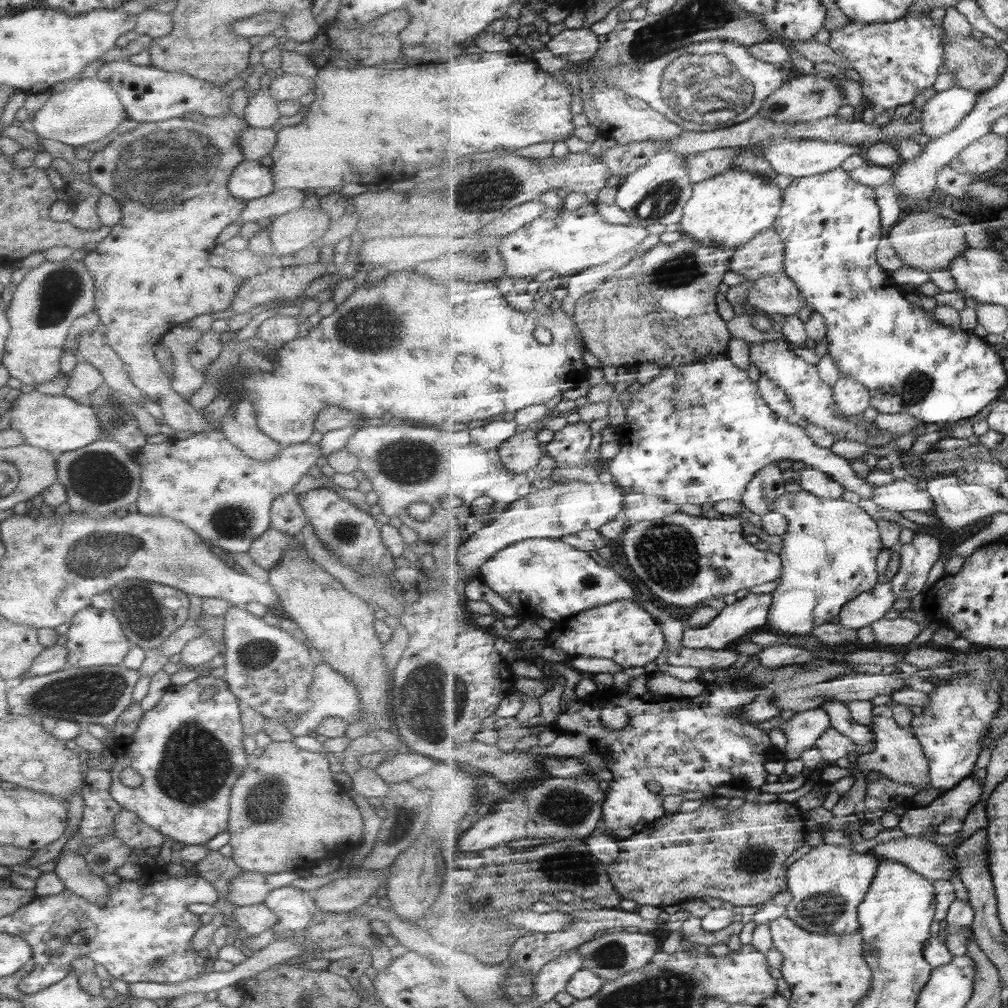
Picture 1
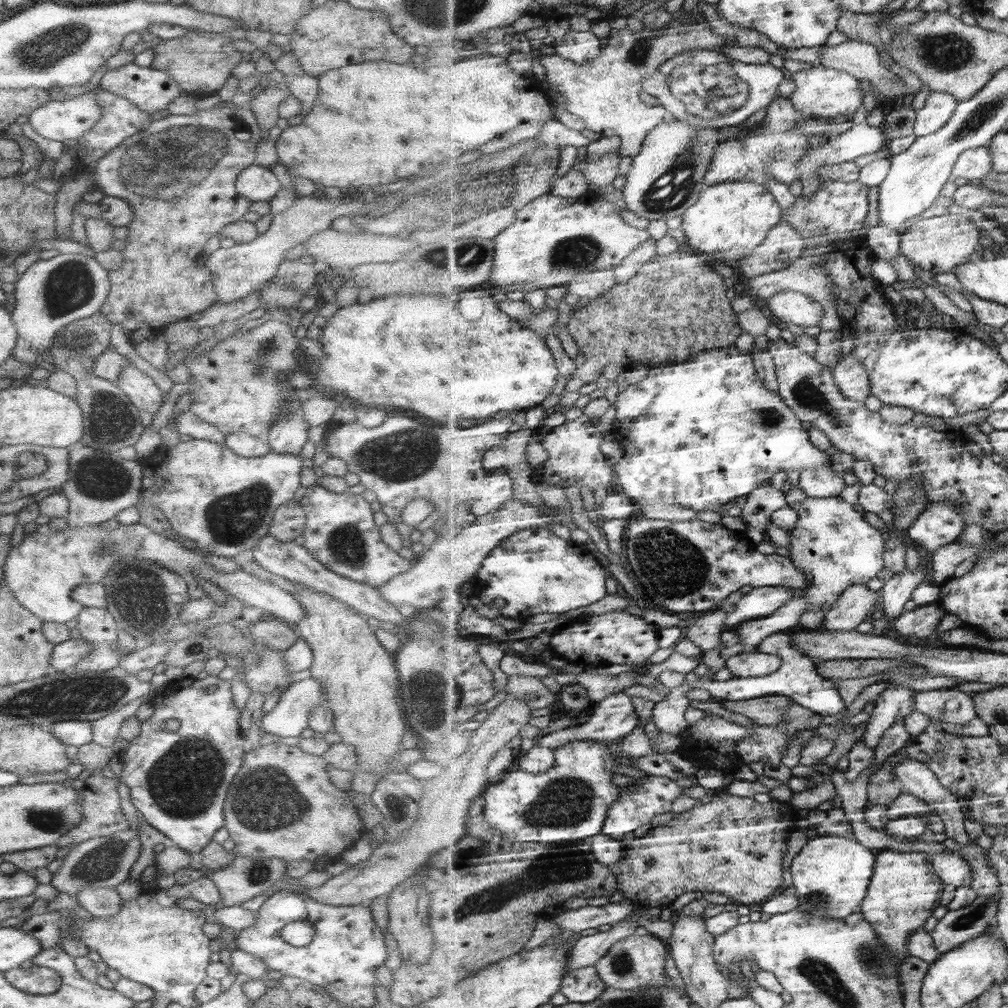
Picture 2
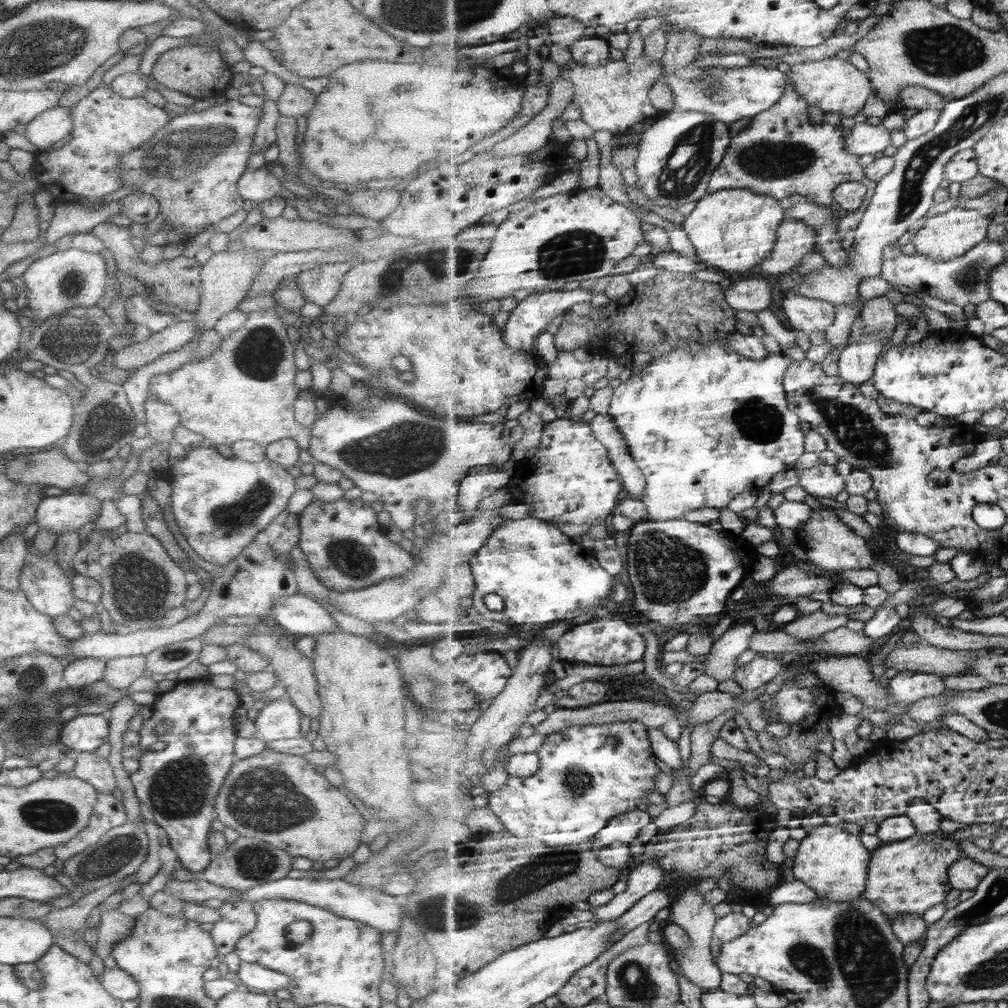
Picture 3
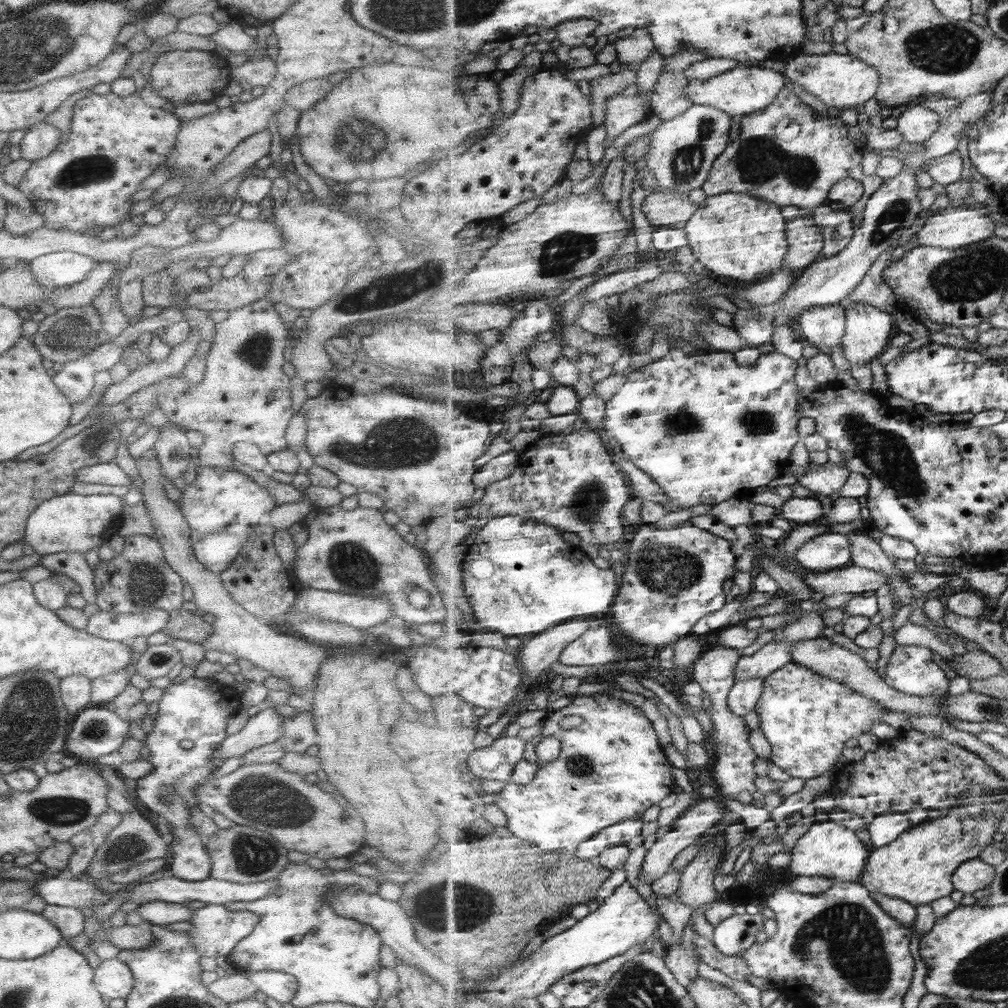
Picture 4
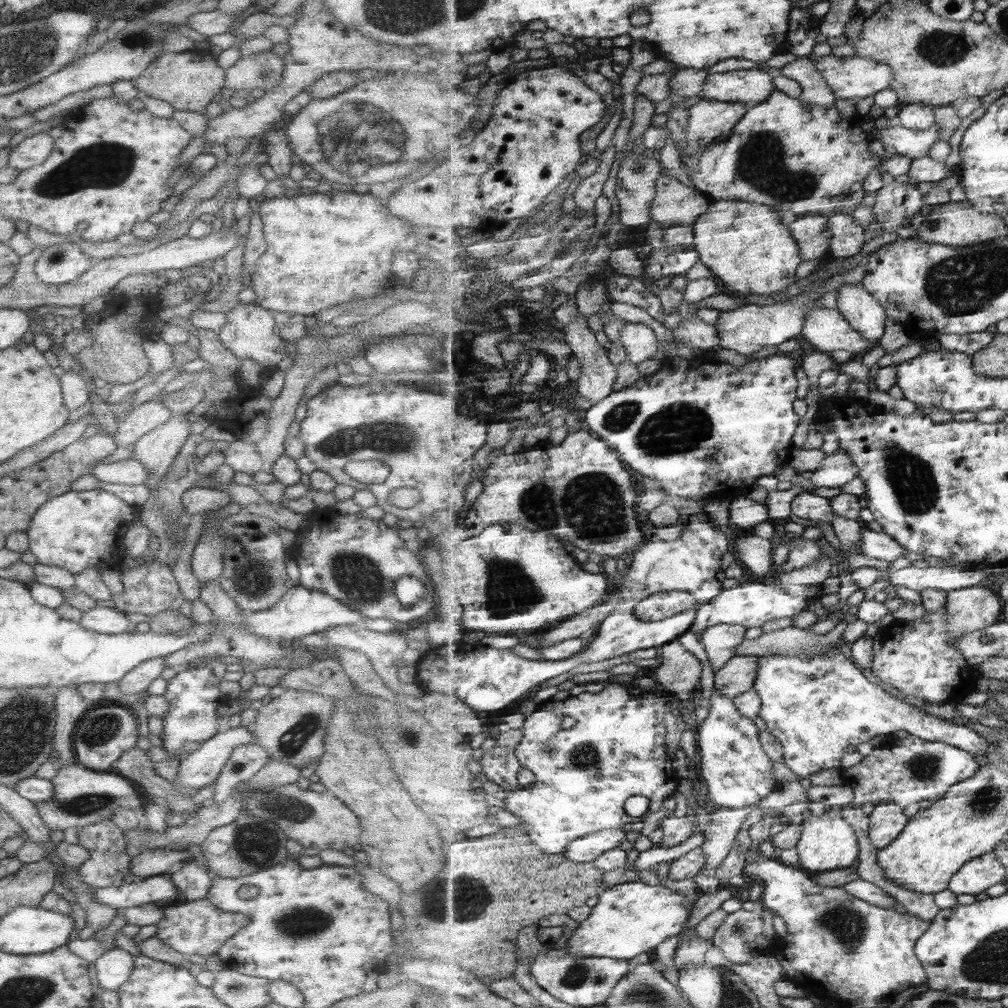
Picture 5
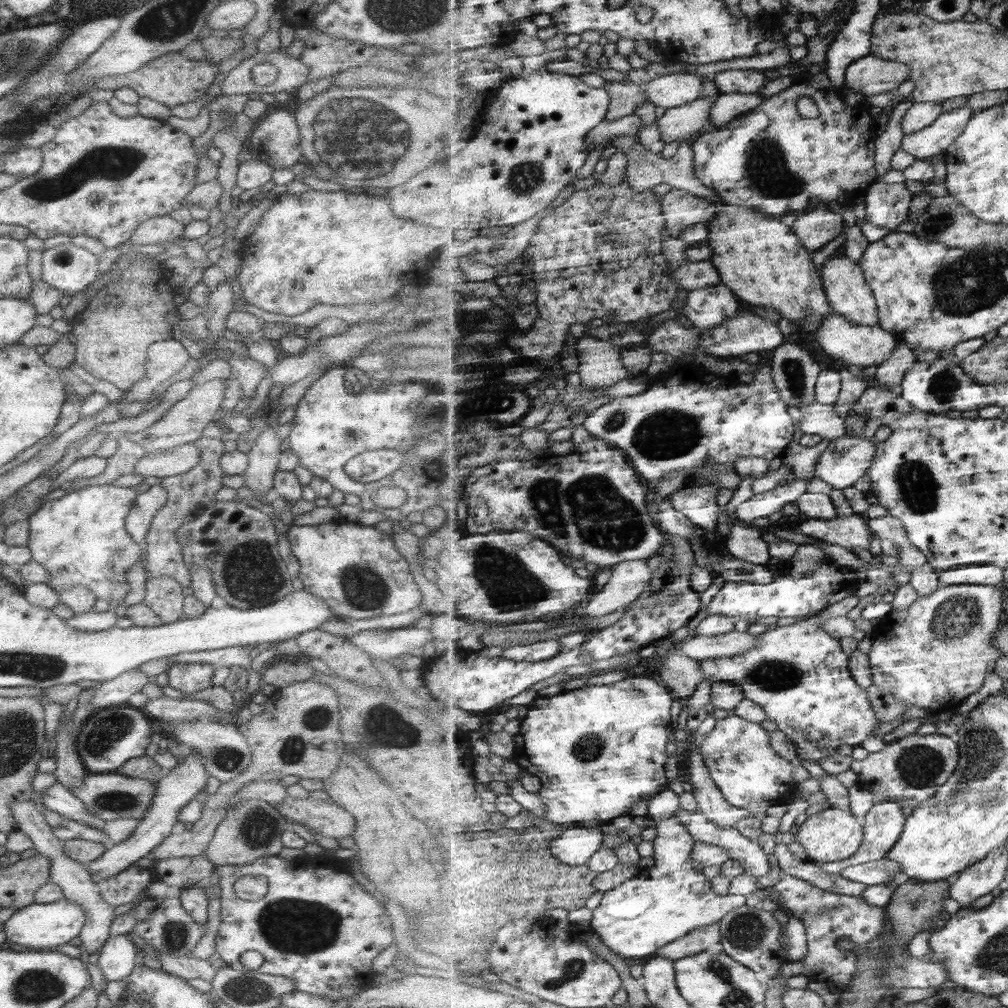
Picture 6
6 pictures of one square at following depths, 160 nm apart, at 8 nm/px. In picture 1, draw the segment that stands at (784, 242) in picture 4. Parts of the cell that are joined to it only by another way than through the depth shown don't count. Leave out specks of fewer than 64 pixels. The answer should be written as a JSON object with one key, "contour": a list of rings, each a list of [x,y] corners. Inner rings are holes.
{"contour":[[[735,169],[693,184],[693,197],[685,206],[679,229],[705,246],[739,248],[758,234],[773,229],[784,204],[784,191],[765,177]]]}

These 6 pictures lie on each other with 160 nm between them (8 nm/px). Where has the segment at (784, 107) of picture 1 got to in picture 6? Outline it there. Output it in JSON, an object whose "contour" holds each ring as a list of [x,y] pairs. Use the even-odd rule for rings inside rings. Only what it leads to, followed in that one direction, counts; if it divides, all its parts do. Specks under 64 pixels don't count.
{"contour":[[[871,54],[851,64],[846,72],[846,84],[854,92],[867,97],[893,92],[910,76],[908,64]]]}

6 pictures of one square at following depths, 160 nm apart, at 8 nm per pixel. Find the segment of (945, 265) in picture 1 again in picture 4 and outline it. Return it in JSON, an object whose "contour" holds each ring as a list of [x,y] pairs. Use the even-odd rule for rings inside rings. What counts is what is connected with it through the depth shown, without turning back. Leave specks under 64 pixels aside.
{"contour":[[[961,204],[930,216],[917,234],[917,242],[932,247],[958,249],[995,234],[995,222],[979,210]]]}

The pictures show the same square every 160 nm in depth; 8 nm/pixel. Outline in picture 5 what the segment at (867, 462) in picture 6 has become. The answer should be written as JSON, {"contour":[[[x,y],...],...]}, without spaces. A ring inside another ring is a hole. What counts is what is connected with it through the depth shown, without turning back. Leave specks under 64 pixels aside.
{"contour":[[[840,448],[834,455],[826,455],[821,463],[819,468],[808,474],[814,486],[841,489],[859,477],[858,466],[845,449]]]}

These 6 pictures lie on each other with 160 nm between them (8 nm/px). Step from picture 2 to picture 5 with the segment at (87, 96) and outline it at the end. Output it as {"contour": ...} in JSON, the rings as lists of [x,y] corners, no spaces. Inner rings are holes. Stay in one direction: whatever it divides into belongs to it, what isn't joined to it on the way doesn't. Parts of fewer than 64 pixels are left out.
{"contour":[[[45,131],[31,135],[10,150],[7,167],[25,171],[45,161],[53,148],[53,138]]]}

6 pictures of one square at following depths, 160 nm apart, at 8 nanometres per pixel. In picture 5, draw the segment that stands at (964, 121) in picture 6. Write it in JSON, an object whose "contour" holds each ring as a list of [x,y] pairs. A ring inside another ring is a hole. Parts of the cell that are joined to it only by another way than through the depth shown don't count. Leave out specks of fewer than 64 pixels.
{"contour":[[[894,122],[879,131],[879,140],[885,148],[912,160],[929,156],[933,144],[941,142],[941,128],[934,124],[930,129],[914,131]]]}

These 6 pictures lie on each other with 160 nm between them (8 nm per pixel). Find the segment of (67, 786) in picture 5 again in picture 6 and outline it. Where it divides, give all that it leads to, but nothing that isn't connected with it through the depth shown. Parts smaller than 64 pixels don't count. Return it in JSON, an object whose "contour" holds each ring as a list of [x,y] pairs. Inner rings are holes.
{"contour":[[[87,773],[80,786],[72,788],[72,793],[85,805],[85,808],[101,821],[116,818],[141,819],[151,804],[156,786],[153,782],[145,782],[141,778],[129,778],[121,774]]]}

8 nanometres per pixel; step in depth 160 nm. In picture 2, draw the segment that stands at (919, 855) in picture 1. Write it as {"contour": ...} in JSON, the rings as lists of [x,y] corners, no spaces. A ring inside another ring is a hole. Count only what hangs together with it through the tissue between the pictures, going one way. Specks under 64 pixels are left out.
{"contour":[[[959,852],[936,853],[930,855],[930,861],[944,884],[961,887],[974,883],[974,868]]]}

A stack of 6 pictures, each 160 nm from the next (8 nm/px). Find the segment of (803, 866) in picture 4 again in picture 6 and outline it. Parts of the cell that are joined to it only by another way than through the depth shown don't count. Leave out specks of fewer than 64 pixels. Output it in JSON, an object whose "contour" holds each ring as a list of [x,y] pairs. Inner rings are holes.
{"contour":[[[823,807],[822,811],[800,820],[797,841],[805,848],[807,860],[810,862],[839,862],[851,858],[862,847],[865,825],[865,817],[855,816],[851,810]]]}

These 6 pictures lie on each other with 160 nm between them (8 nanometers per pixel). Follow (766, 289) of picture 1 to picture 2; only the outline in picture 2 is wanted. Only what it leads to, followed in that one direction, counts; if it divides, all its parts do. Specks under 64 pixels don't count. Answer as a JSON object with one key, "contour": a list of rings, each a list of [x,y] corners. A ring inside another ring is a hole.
{"contour":[[[781,292],[766,302],[781,325],[787,323],[801,328],[819,327],[824,317],[823,305],[801,292]]]}

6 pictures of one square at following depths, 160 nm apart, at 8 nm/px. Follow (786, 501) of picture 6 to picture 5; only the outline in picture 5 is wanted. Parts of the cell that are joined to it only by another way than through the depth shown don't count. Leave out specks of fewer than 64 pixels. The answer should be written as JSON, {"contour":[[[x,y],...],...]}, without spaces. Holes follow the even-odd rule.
{"contour":[[[745,496],[737,497],[730,504],[732,526],[741,530],[752,530],[753,526],[761,522],[769,522],[769,516],[766,503],[755,502]]]}

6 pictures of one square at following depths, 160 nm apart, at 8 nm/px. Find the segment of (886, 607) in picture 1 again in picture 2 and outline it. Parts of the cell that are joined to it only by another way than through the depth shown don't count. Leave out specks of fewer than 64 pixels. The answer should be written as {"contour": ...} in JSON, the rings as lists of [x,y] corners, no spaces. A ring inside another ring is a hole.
{"contour":[[[861,583],[851,584],[825,615],[825,629],[835,631],[855,630],[867,616],[876,617],[883,602],[882,589],[869,590]],[[871,608],[874,613],[871,613]]]}

